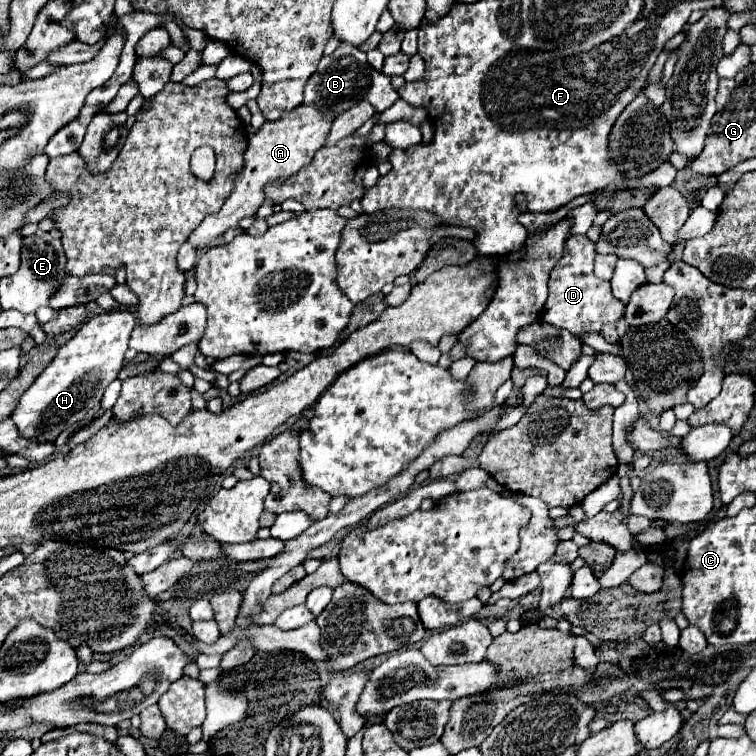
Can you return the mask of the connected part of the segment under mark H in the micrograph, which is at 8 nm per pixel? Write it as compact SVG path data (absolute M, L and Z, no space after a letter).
M112 307L86 321L78 333L58 349L58 355L42 371L42 375L20 397L12 419L20 433L28 439L54 441L66 427L82 421L86 413L100 403L106 387L118 377L124 365L128 339L138 325L136 315L126 307Z

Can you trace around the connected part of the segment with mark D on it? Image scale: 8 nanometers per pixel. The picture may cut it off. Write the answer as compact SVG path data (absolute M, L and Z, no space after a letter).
M572 235L564 245L562 261L556 263L548 281L550 295L544 305L546 311L542 319L554 327L568 329L576 337L580 337L584 331L600 331L606 323L616 323L624 313L624 305L614 299L610 283L594 275L594 257L594 243L586 235Z

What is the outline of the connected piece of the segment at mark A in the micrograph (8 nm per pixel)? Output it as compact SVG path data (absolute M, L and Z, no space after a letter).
M300 105L288 113L282 113L276 121L266 121L254 135L250 135L248 149L244 153L246 165L234 179L234 191L222 205L222 209L214 215L208 215L198 229L190 235L190 243L194 247L206 247L214 239L218 239L226 229L238 227L238 221L244 217L254 217L264 201L264 185L274 179L286 179L294 175L298 169L306 167L314 153L324 145L324 137L328 137L328 129L332 129L334 117L328 109L316 109L316 105Z

